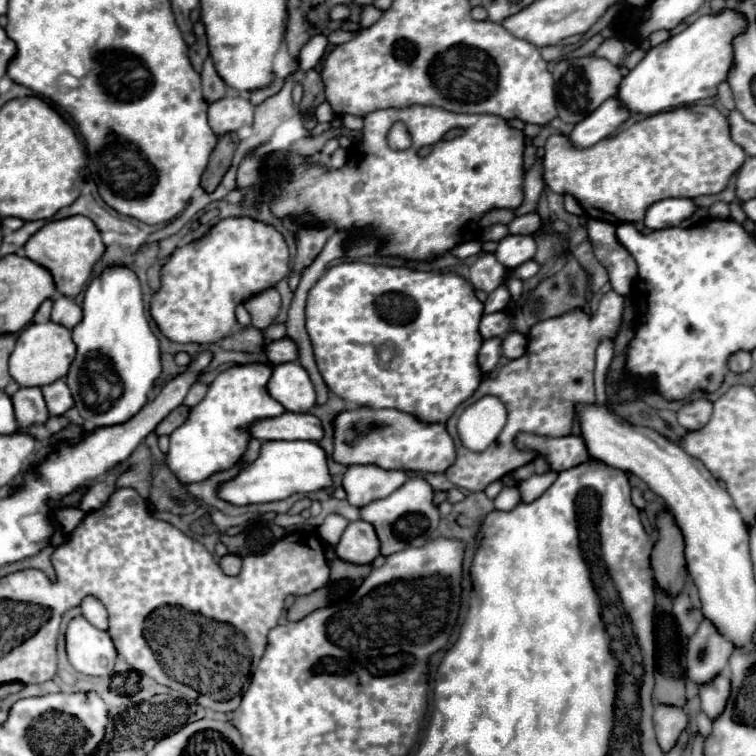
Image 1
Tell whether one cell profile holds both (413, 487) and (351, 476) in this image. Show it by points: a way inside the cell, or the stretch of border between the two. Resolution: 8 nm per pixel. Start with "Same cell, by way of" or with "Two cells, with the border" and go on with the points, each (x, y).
Two cells, with the border (358, 508), (364, 504), (371, 503), (371, 501), (388, 497), (393, 491), (402, 487), (408, 477)

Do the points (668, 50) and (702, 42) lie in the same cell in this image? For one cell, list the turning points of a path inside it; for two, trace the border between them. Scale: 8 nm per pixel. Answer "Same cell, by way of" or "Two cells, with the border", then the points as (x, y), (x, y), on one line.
Same cell, by way of (688, 55)

